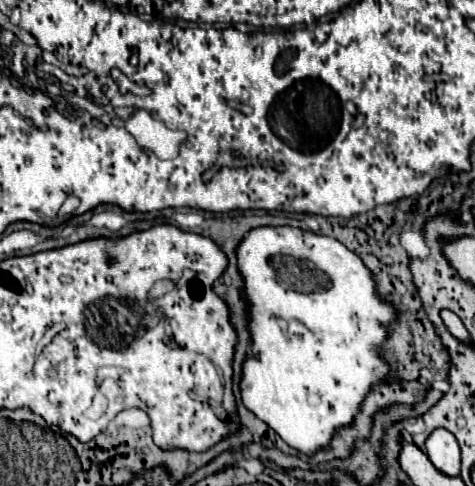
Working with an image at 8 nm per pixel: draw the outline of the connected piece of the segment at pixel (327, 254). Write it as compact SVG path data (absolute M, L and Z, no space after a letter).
M256 227L250 229L244 239L240 241L240 245L236 247L236 261L238 261L238 271L240 277L244 281L242 287L242 297L248 303L248 331L250 331L250 351L254 353L252 357L246 357L242 363L242 379L240 379L240 395L242 395L242 403L248 411L252 411L258 419L262 419L270 429L274 429L290 447L312 455L318 449L326 447L334 427L338 425L348 425L356 411L358 405L362 403L362 399L366 397L368 389L382 381L390 371L386 367L386 361L380 359L378 355L378 347L382 345L382 341L388 337L388 325L394 319L394 311L388 303L384 303L376 289L374 289L374 279L368 273L368 269L364 267L364 263L360 261L360 257L352 251L348 251L340 241L332 239L332 237L324 237L324 235L316 235L312 231L302 231L296 227Z

